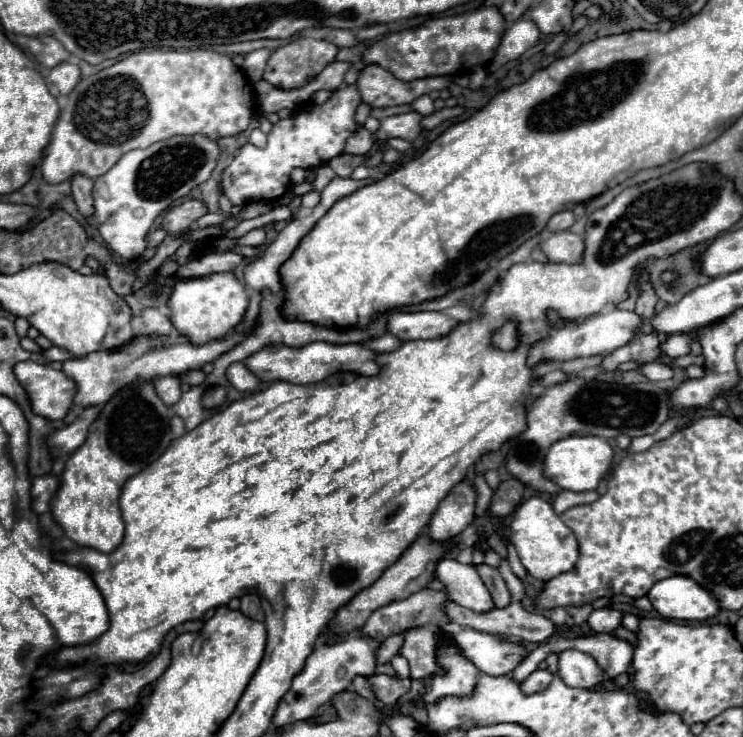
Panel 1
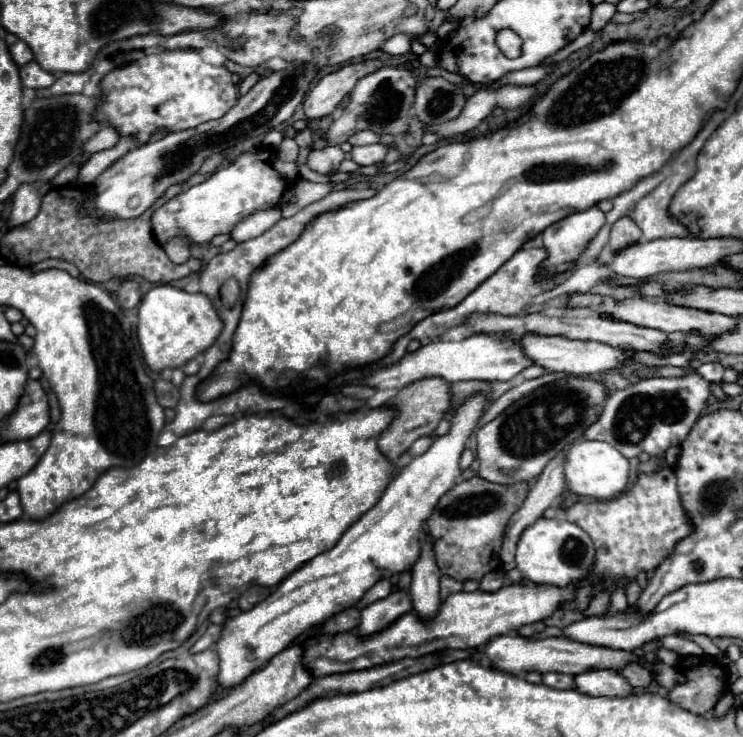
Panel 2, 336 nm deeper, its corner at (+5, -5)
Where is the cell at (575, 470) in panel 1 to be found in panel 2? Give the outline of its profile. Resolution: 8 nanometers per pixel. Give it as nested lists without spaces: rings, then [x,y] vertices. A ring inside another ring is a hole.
[[[580,440],[564,452],[564,478],[570,492],[594,500],[608,500],[626,490],[630,466],[628,460],[608,442]]]

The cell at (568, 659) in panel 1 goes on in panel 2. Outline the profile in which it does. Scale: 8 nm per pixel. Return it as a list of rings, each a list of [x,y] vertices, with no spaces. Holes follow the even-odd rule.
[[[588,670],[574,676],[574,688],[588,696],[628,696],[632,686],[616,670]]]

